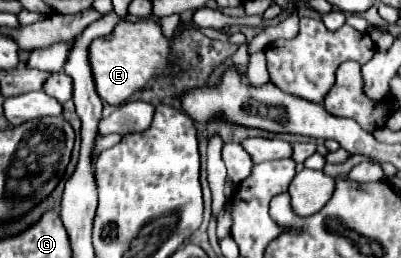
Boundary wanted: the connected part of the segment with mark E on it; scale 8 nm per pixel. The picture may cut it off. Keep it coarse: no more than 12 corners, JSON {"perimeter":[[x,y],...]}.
{"perimeter":[[153,19],[119,21],[89,47],[95,87],[125,103],[157,77],[177,77]]}

